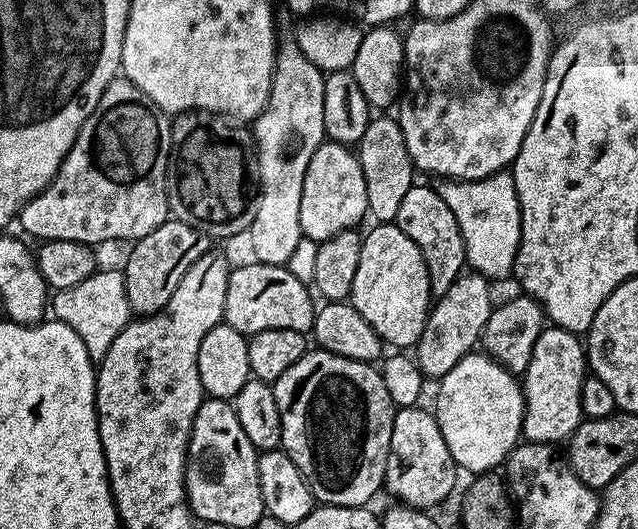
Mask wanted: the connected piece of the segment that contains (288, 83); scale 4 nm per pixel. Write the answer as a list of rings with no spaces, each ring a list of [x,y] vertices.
[[[293,31],[281,33],[277,48],[277,60],[274,62],[269,100],[252,124],[256,151],[258,206],[249,231],[258,262],[273,266],[287,265],[290,256],[302,238],[300,195],[303,191],[304,176],[307,175],[308,163],[315,155],[316,148],[326,140],[326,129],[324,128],[325,73],[304,56],[296,37],[297,35]]]

